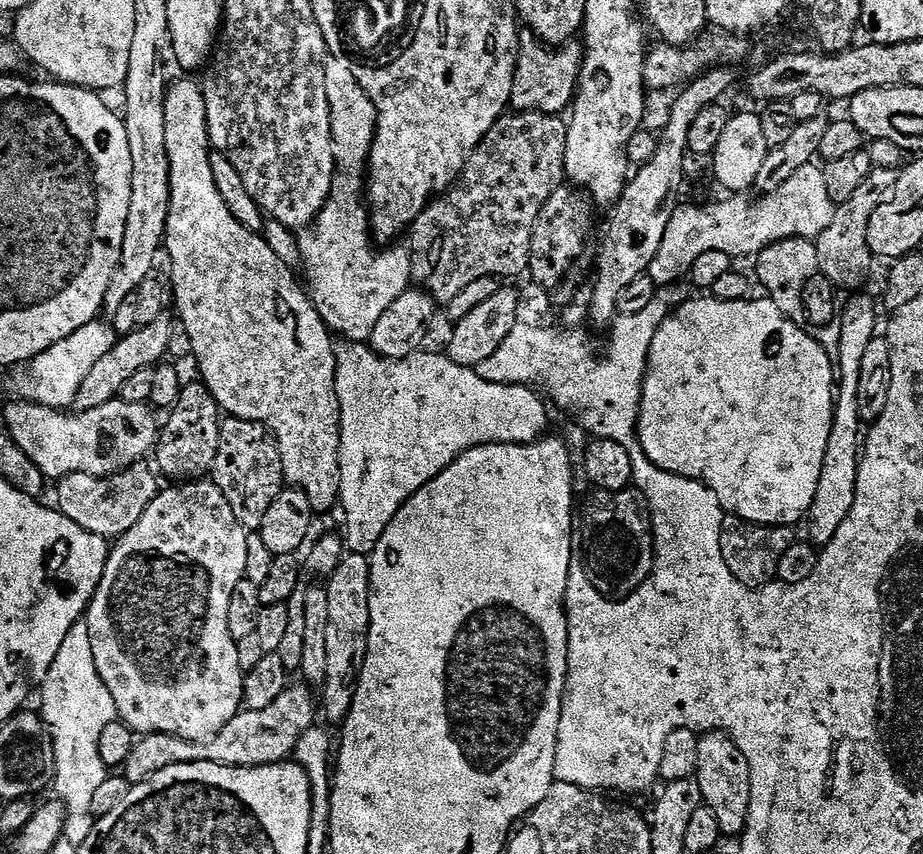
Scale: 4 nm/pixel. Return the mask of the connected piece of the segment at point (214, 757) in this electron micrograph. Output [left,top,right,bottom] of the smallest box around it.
[122,683,318,785]

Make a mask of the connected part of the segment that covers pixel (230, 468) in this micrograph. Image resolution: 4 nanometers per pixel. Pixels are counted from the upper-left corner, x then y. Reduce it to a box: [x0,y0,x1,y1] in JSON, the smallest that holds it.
[210,418,286,530]

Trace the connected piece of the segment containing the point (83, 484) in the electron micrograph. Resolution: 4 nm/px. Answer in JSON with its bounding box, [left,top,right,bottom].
[55,463,157,538]

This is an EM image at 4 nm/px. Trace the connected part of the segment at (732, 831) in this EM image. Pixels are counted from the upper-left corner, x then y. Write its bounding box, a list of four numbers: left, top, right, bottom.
[694,730,750,837]

